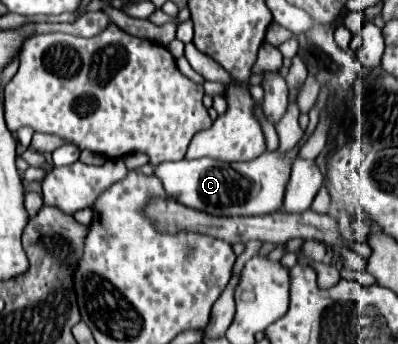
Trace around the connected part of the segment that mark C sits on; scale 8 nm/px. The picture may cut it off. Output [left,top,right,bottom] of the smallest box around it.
[154,145,298,215]

